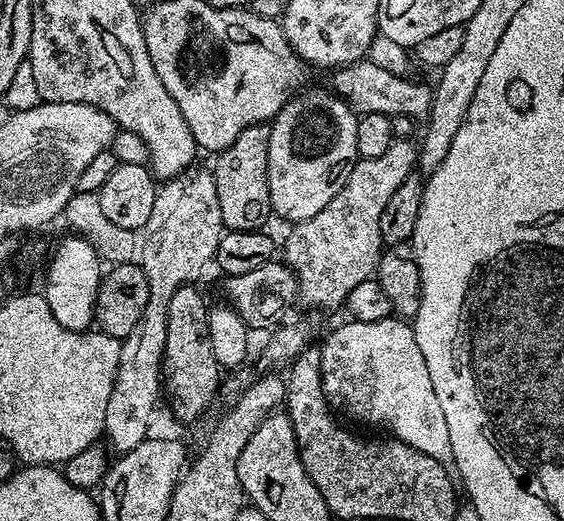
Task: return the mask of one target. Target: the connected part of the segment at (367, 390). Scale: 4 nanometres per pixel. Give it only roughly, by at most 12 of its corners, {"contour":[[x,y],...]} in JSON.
{"contour":[[347,320],[321,342],[332,407],[452,465],[415,331]]}

